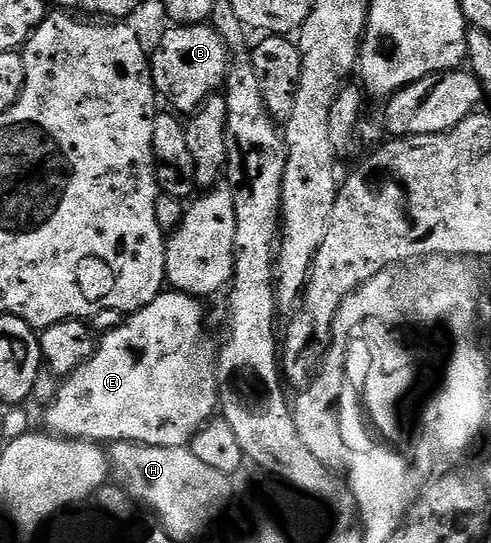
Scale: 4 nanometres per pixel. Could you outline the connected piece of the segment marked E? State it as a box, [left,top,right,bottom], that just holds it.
[44,290,218,447]

